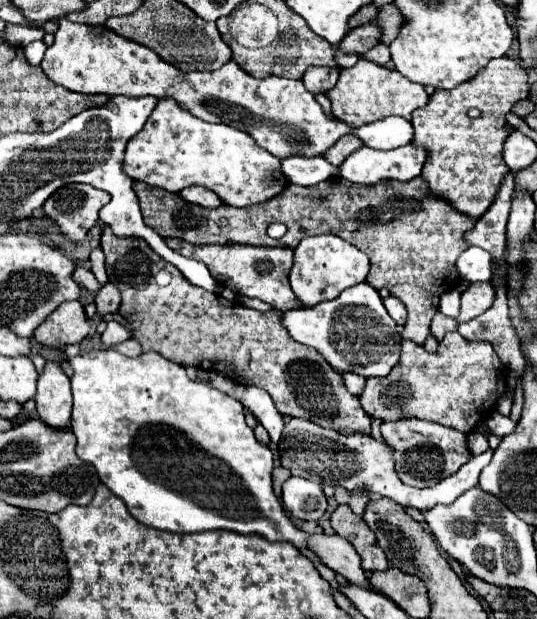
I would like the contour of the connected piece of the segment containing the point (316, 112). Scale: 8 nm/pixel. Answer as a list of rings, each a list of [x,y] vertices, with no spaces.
[[[62,18],[56,40],[46,50],[40,66],[52,82],[72,92],[106,96],[170,96],[184,110],[206,122],[222,122],[248,132],[256,144],[280,160],[292,154],[306,158],[322,156],[340,136],[350,134],[352,130],[344,122],[328,118],[300,80],[278,76],[258,80],[246,74],[234,60],[214,72],[180,72],[150,48],[120,38],[106,26],[76,24]]]

